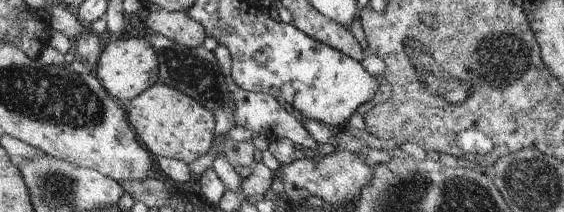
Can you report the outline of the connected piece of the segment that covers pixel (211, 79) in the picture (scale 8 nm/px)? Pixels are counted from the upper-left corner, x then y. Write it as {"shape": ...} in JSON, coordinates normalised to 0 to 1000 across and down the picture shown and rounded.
{"shape":[[[246,132],[248,165],[270,217],[280,292],[280,387],[312,415],[317,434],[337,453],[342,472],[358,491],[379,547],[381,632],[402,613],[402,566],[415,552],[415,481],[411,443],[395,382],[387,292],[374,241],[356,222],[326,222],[285,165],[275,165]]]}

